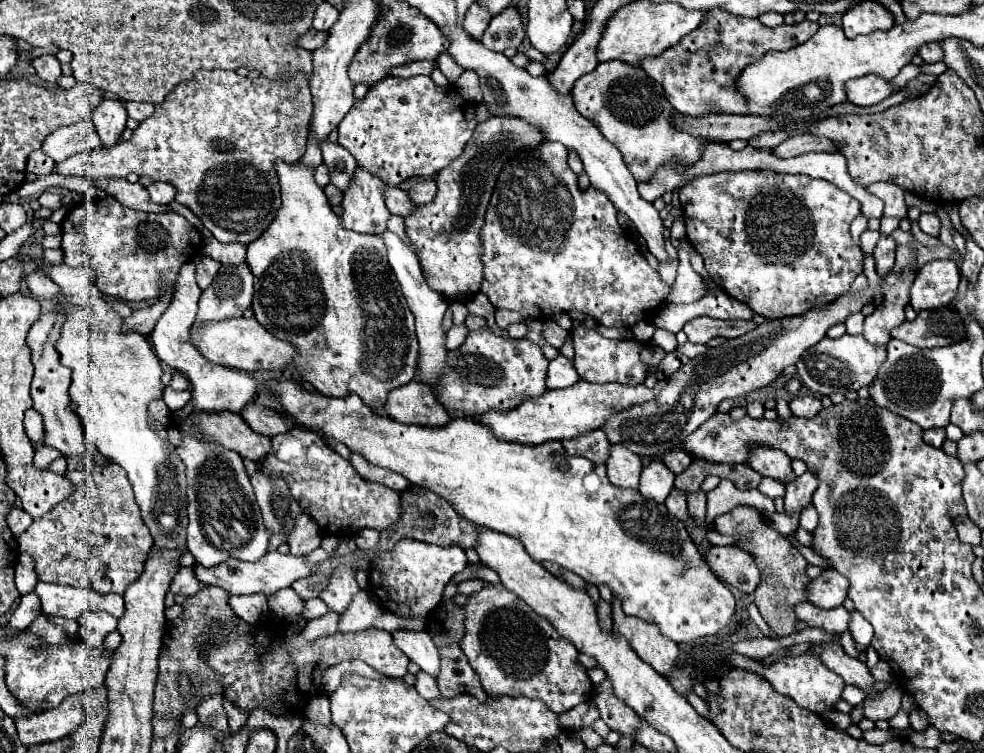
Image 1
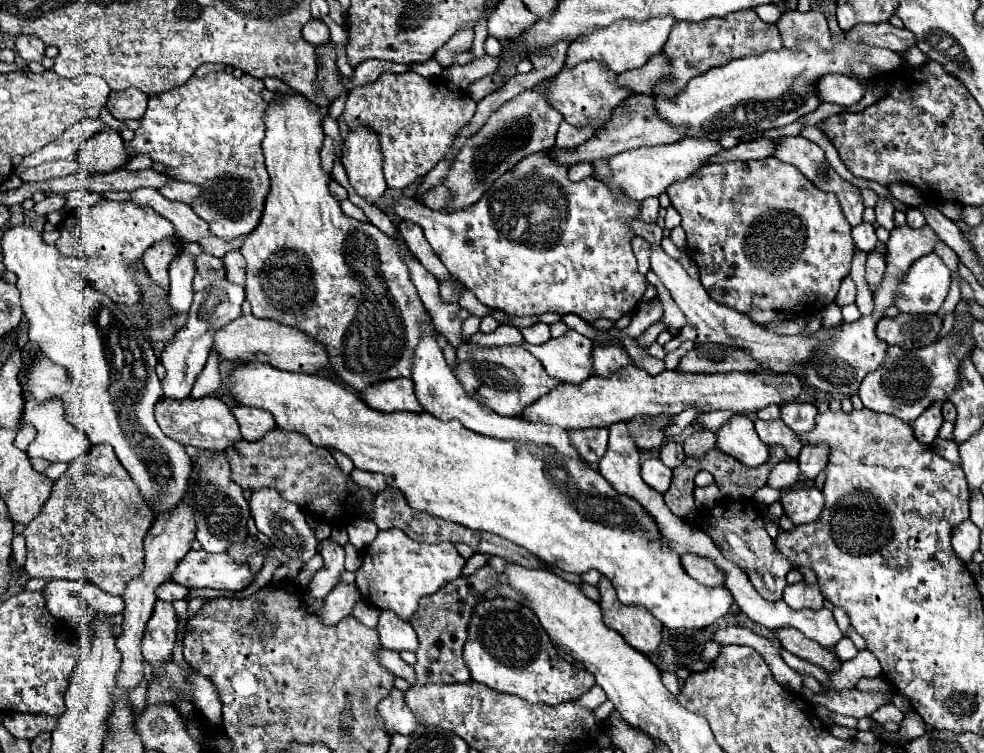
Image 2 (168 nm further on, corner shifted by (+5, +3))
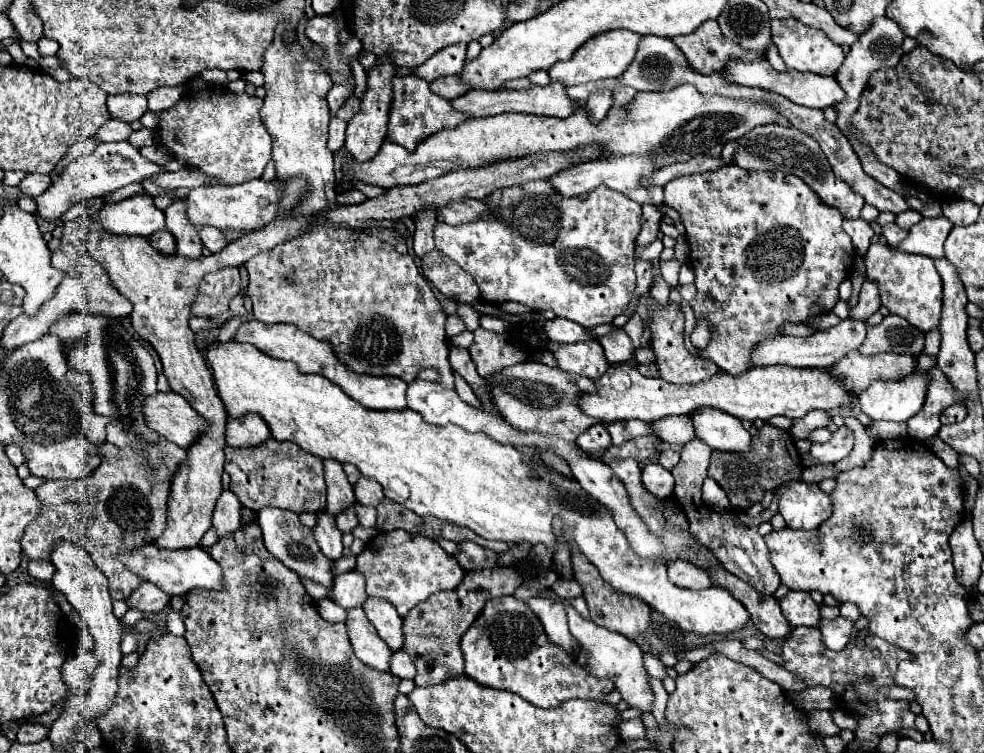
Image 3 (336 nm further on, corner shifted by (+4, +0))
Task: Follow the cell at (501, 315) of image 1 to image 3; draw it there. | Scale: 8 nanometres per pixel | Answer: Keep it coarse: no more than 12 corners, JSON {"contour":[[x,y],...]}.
{"contour":[[483,327],[469,355],[481,377],[525,361],[507,335]]}

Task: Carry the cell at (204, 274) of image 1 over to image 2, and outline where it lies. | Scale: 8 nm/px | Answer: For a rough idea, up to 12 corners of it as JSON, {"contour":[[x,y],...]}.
{"contour":[[210,254],[196,256],[194,290],[224,276],[224,264]]}

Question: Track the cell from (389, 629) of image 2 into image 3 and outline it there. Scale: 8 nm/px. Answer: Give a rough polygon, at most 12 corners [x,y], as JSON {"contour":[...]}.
{"contour":[[367,597],[363,611],[379,637],[399,651],[403,619],[385,599]]}

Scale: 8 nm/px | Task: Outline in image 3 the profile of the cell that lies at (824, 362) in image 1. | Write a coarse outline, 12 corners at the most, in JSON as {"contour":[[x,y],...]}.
{"contour":[[849,351],[829,371],[853,393],[873,381],[903,379],[915,355]]}

